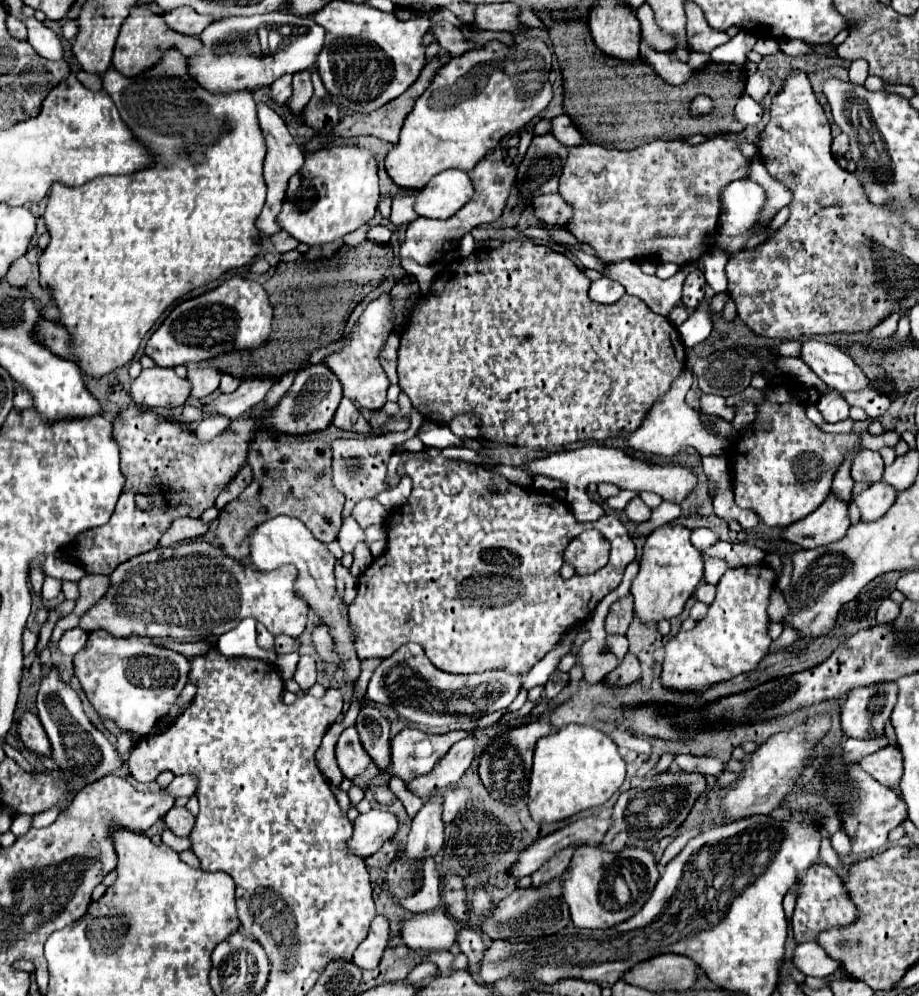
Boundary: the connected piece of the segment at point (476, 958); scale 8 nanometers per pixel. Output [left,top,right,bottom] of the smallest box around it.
[458,928,486,978]

